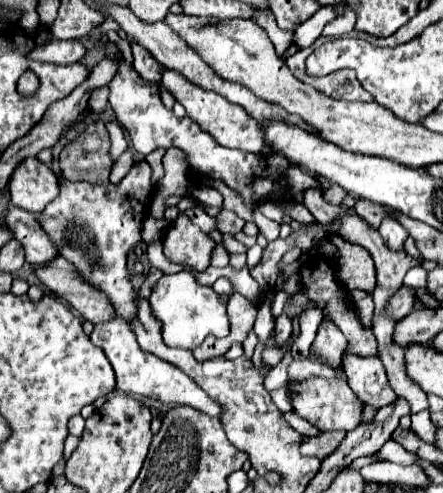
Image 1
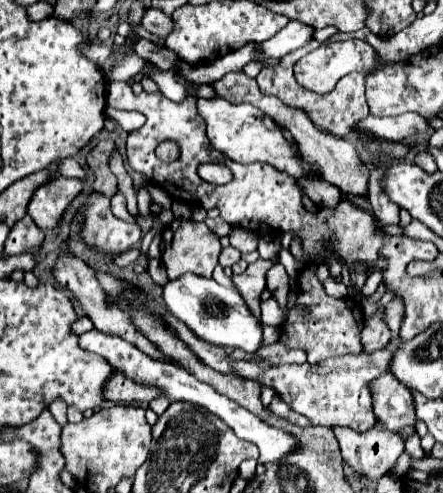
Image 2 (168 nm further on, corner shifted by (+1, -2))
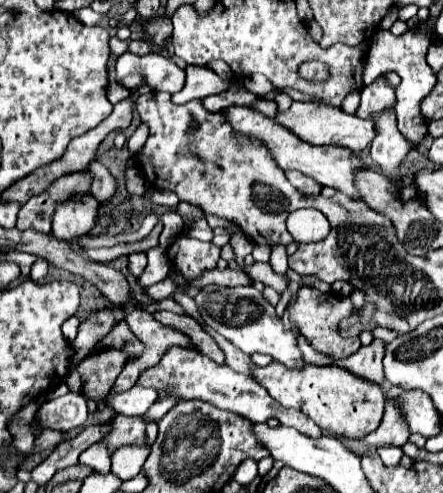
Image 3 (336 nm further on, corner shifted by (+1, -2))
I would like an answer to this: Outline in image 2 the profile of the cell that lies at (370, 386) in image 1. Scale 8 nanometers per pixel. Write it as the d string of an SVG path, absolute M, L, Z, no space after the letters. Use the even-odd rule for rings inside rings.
M383 373L373 379L373 383L369 383L369 389L373 395L375 417L389 431L397 431L405 425L415 425L413 397L399 379L393 379L393 375Z

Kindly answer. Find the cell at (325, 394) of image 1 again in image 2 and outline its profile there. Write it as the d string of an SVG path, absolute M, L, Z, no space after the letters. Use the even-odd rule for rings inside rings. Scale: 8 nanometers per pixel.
M143 293L137 295L129 295L131 299L141 299L147 301L149 307L159 313L161 317L165 317L165 321L169 323L171 329L177 329L179 339L183 339L193 351L195 355L209 367L217 369L217 371L237 371L243 377L251 377L257 379L263 385L269 385L277 391L277 395L297 413L305 415L311 425L323 425L323 427L349 427L353 431L367 431L377 423L377 417L373 415L373 407L371 407L371 393L369 387L365 383L373 381L375 377L379 377L381 373L385 373L389 369L389 355L393 355L393 351L397 351L397 347L401 347L401 343L405 343L403 339L391 339L389 347L385 347L385 351L373 351L373 353L359 353L359 355L345 355L345 357L333 357L333 359L325 359L319 365L275 365L275 367L267 367L267 365L251 365L251 363L233 363L227 359L227 351L223 347L217 345L209 345L201 339L197 339L193 333L187 331L187 327L181 321L175 321L163 305L155 303L151 297L145 297Z

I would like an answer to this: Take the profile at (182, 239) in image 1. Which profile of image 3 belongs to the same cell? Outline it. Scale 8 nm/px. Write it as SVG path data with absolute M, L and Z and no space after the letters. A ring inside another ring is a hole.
M179 235L169 247L169 259L173 265L191 281L203 271L215 269L219 259L219 247L213 243L203 243L187 235Z

